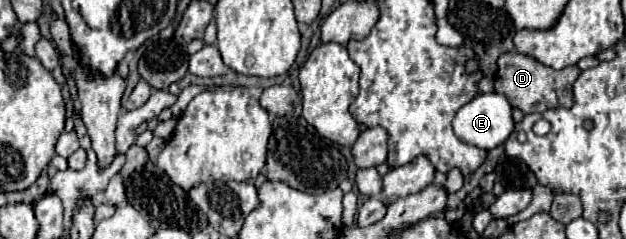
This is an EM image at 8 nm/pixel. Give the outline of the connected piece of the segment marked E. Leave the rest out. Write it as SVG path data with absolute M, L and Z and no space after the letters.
M491 92L491 94L479 94L469 104L465 104L455 120L453 128L455 134L477 148L491 150L499 144L503 144L515 122L511 116L511 104L503 94Z

